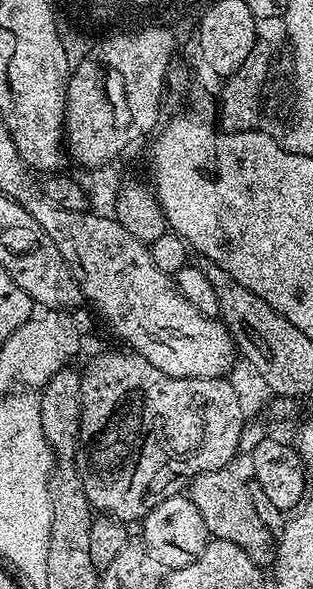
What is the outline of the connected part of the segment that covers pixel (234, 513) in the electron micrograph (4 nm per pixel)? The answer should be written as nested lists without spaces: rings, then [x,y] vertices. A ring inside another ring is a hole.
[[[226,468],[217,471],[205,471],[203,474],[199,474],[190,482],[189,496],[193,500],[193,504],[197,504],[197,512],[201,512],[201,520],[205,520],[205,528],[212,539],[232,541],[242,551],[247,552],[249,559],[255,561],[258,566],[262,568],[270,567],[275,561],[273,535],[270,528],[265,524],[265,520],[261,520],[261,516],[257,516],[257,508],[253,508],[248,483],[243,483],[232,470]]]

